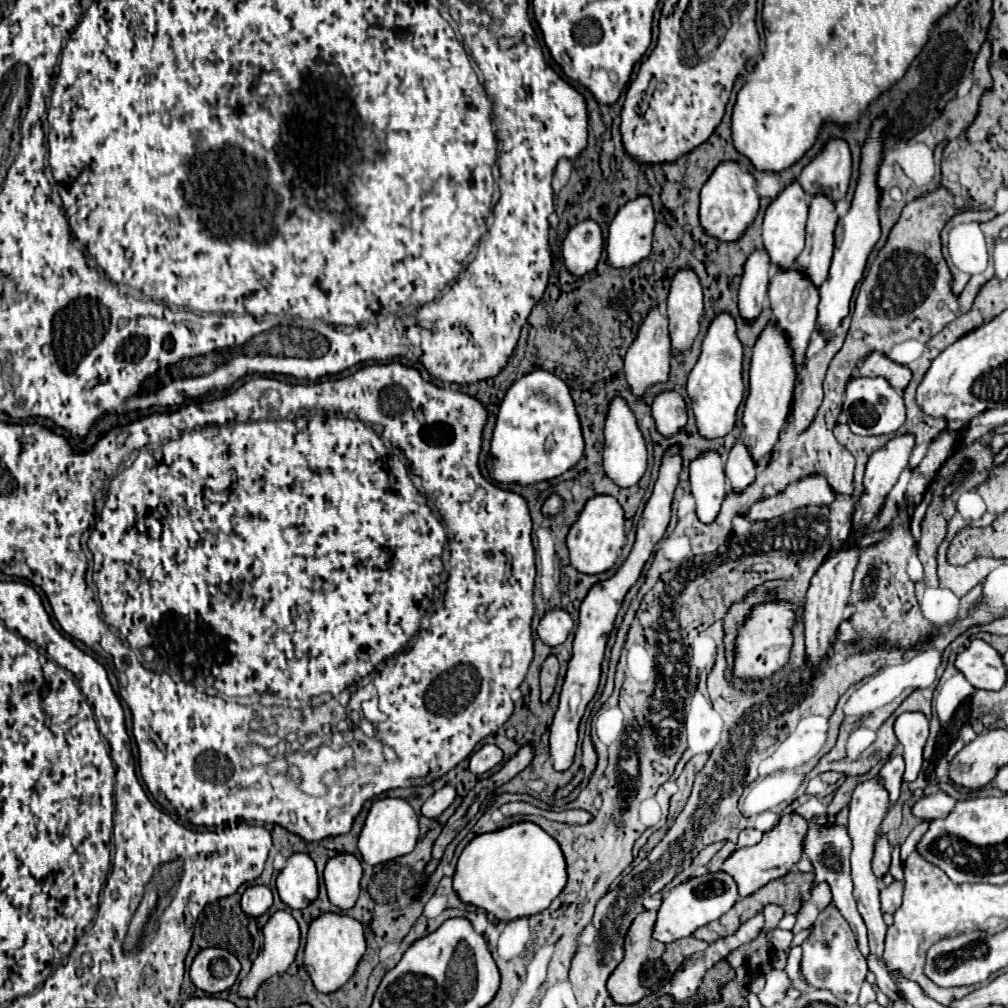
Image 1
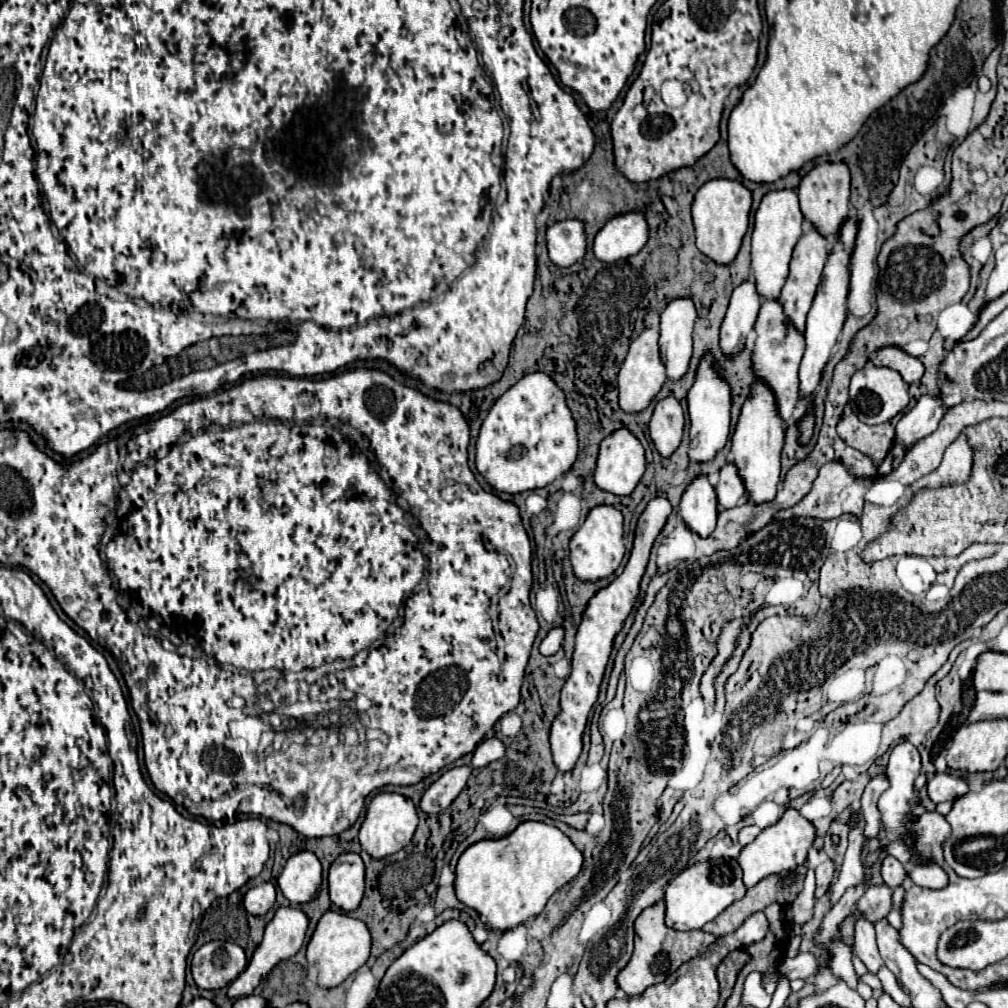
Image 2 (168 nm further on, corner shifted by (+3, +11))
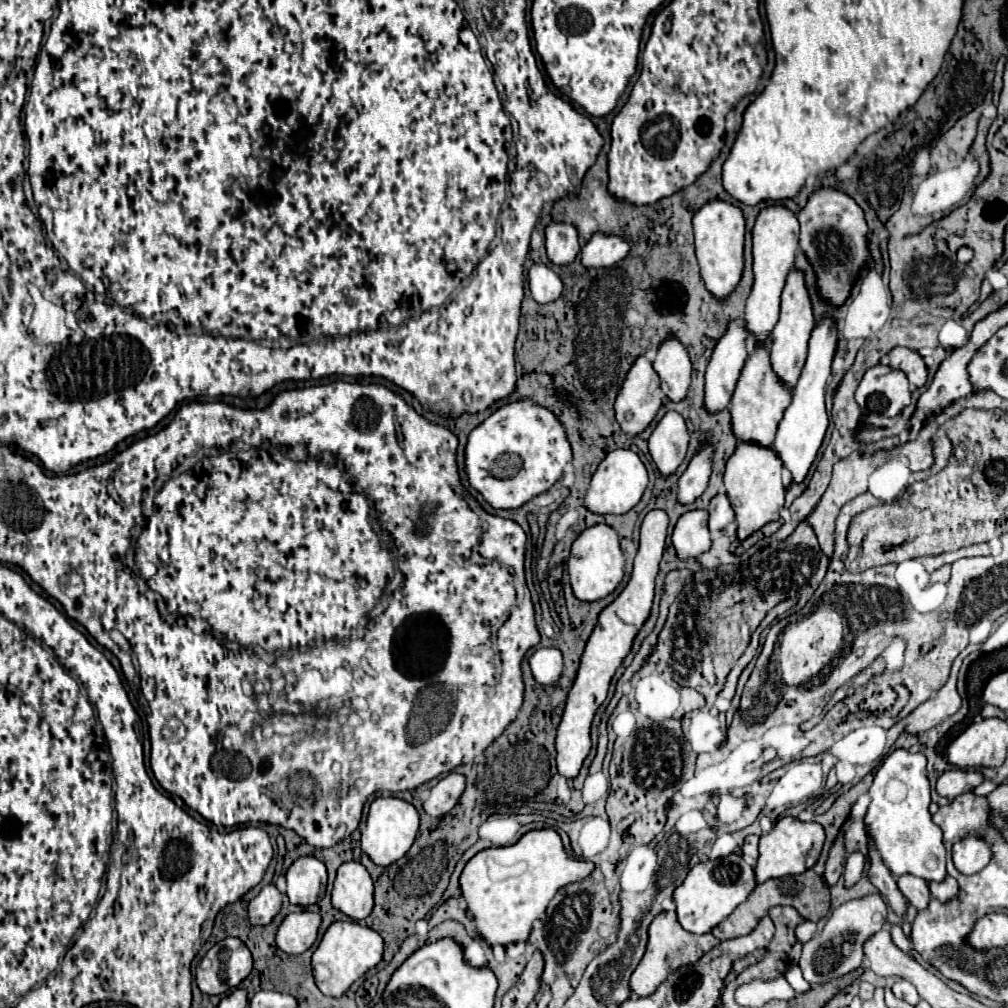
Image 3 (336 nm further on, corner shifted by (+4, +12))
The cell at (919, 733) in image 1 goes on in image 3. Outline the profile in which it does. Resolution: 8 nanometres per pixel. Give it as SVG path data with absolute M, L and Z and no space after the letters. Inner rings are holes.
M906 749L892 751L882 761L868 795L870 805L864 815L864 827L890 873L896 879L902 875L916 875L934 883L944 881L946 849L942 843L942 831L928 811L930 781L926 777L926 757Z

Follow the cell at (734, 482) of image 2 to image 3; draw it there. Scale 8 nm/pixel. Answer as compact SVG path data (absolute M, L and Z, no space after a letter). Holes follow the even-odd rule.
M718 493L712 501L710 501L710 507L708 507L708 527L712 533L716 531L726 531L732 523L734 523L734 511L730 507L730 501L724 493Z

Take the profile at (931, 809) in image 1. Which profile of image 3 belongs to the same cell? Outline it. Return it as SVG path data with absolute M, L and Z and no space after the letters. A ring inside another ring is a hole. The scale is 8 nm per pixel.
M950 769L946 771L938 783L936 783L936 791L942 797L948 797L950 801L966 791L972 791L974 787L978 787L984 781L984 775L980 771L960 771L960 769Z

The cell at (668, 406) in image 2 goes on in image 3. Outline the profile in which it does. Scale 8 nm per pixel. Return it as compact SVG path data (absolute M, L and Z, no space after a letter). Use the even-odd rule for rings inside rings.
M668 411L648 439L652 461L662 475L672 475L686 457L688 429L684 419L676 411Z

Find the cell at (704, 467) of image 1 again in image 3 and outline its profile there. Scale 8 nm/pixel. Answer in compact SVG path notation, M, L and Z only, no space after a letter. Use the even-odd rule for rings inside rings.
M688 511L684 513L672 533L672 545L676 557L682 561L698 559L712 545L708 531L708 513L706 511Z

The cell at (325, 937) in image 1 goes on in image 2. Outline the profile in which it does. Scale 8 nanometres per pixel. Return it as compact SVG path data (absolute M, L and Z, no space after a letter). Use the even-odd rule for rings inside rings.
M327 910L319 918L317 928L307 944L307 962L317 968L319 986L333 988L333 986L339 986L349 974L353 974L357 968L361 968L367 962L369 950L371 950L371 936L365 922L351 918L345 912Z

